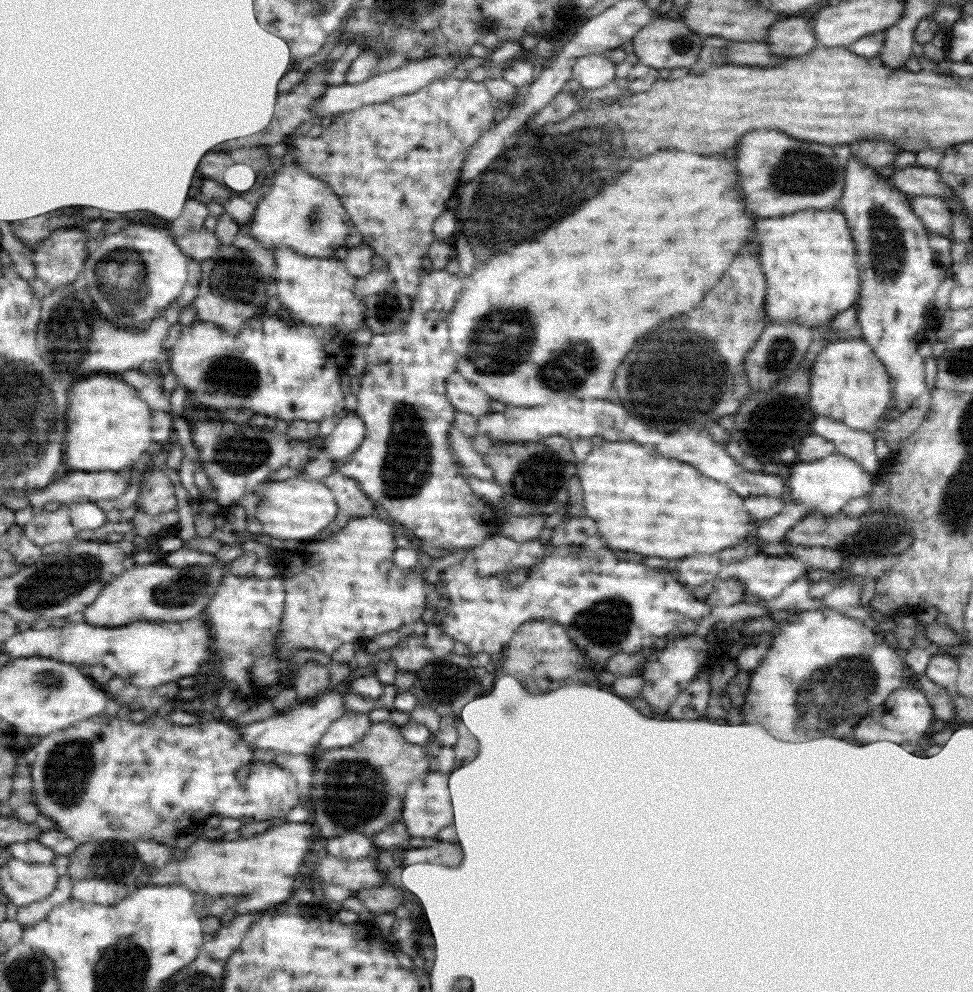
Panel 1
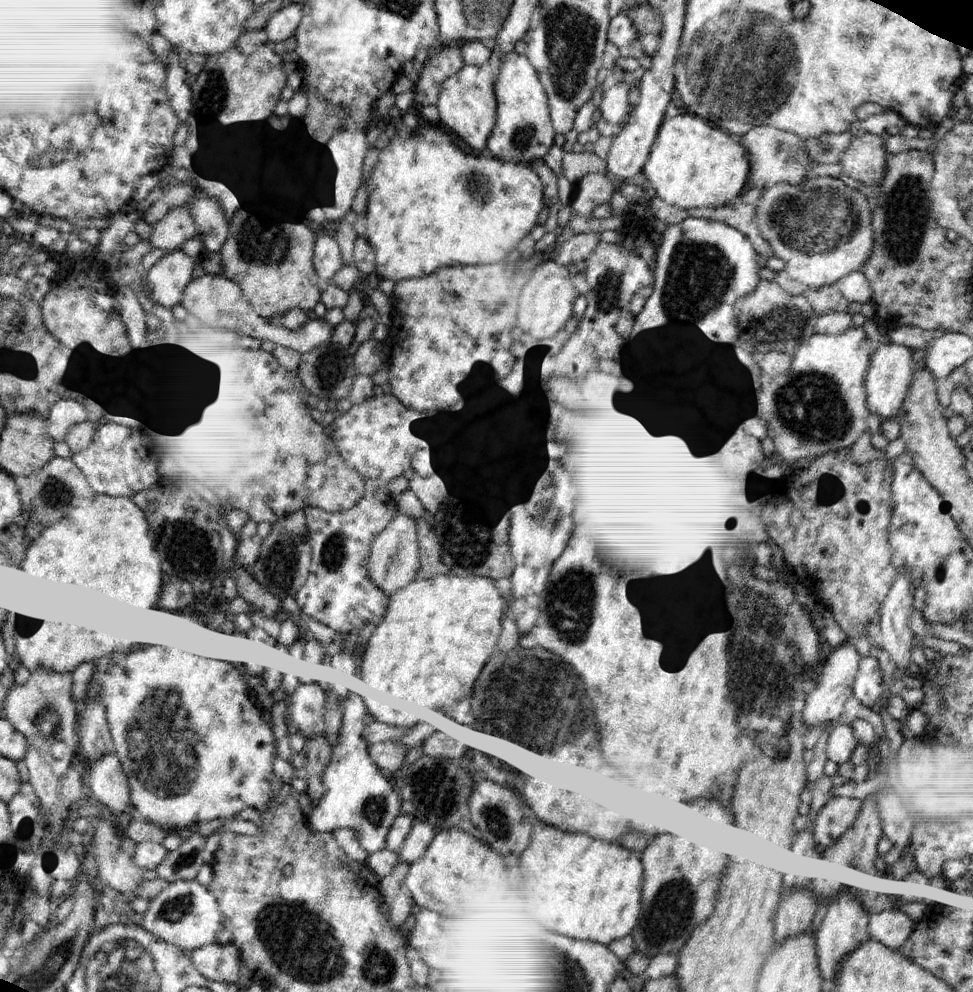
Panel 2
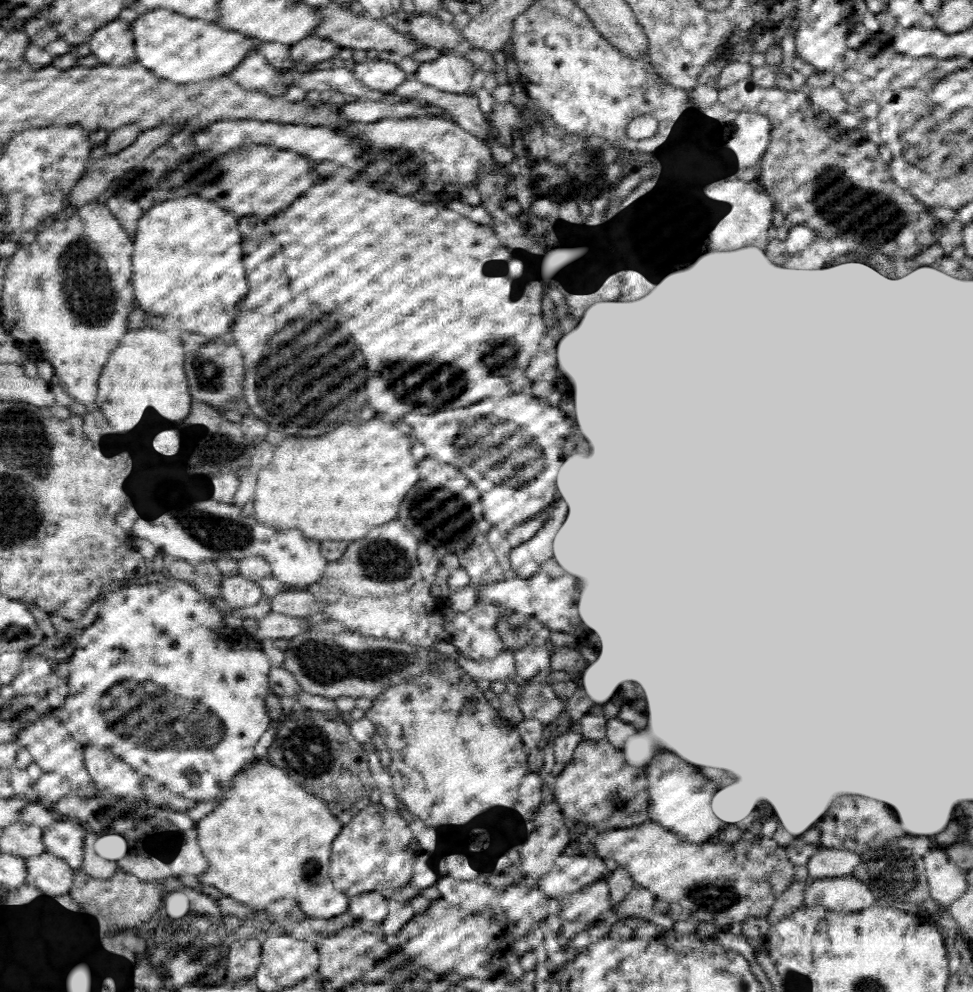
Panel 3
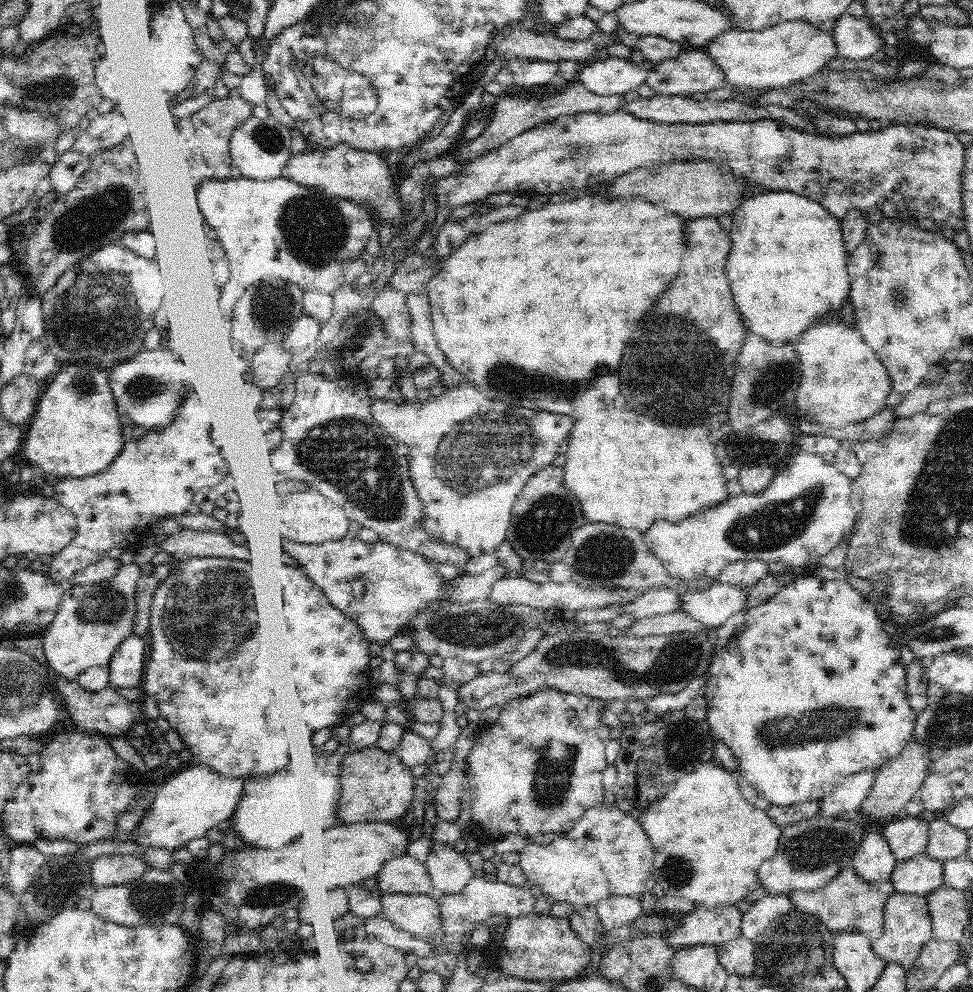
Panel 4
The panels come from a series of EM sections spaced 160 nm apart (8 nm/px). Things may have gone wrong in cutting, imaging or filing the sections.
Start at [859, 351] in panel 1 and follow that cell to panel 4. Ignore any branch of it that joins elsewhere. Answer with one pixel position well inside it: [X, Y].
[842, 377]

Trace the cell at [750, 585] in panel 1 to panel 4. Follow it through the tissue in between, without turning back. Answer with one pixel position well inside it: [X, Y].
[714, 607]

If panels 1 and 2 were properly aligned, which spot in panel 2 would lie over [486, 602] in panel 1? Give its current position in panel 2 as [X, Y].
[390, 450]

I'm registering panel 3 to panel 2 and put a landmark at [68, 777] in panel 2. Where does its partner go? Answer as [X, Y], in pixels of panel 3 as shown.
[79, 781]

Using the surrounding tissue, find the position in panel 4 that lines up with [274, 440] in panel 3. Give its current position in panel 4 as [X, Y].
[715, 436]

